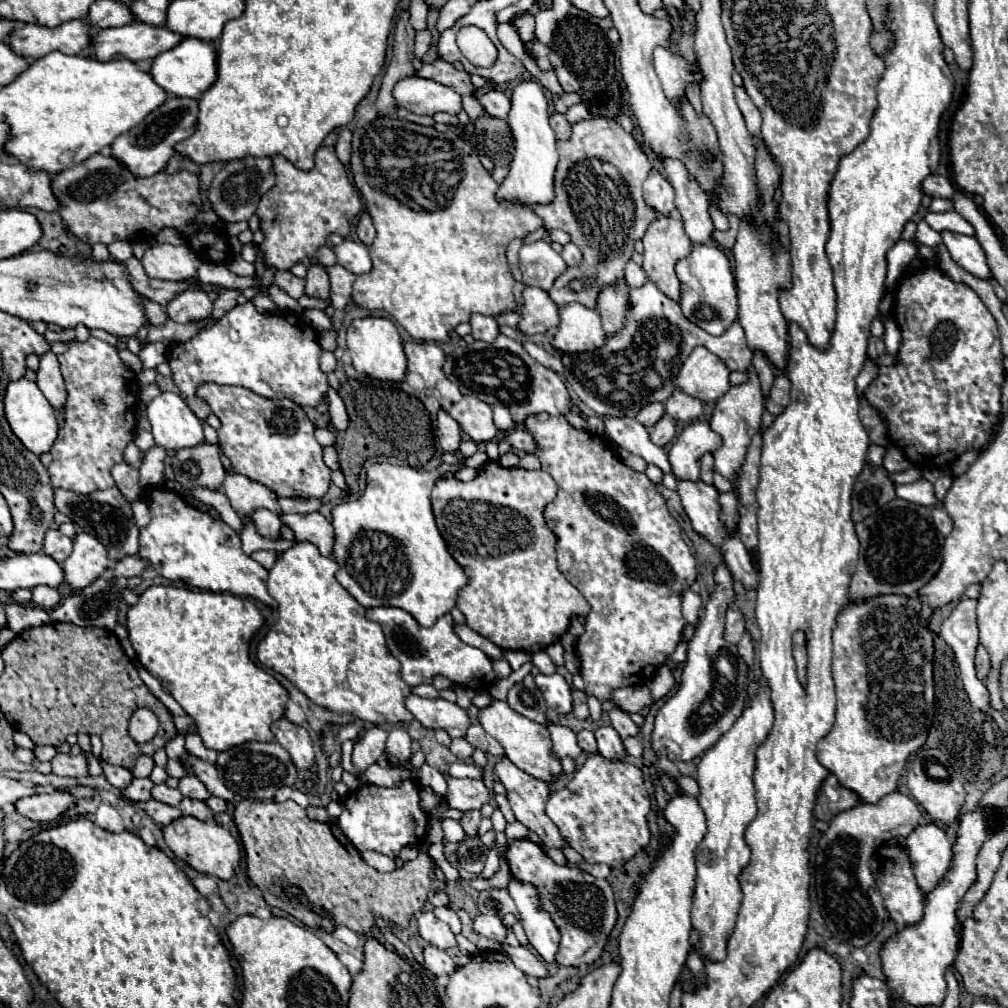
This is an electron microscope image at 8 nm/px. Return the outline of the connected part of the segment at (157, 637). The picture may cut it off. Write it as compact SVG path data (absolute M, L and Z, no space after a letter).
M150 586L138 604L126 612L128 640L132 642L140 664L166 688L166 692L182 706L182 710L196 722L196 730L206 748L216 752L256 740L272 742L270 724L284 716L288 692L266 670L256 666L248 654L254 632L264 624L256 604L224 592L188 590L174 586Z

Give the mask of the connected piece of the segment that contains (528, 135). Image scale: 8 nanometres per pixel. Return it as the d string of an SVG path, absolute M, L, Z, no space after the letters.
M530 78L516 84L510 98L510 112L508 112L508 126L514 134L514 160L510 164L510 174L500 184L498 198L500 200L518 200L524 206L526 204L546 204L554 198L554 170L558 164L556 154L556 136L554 130L548 124L550 112L548 112L548 100L544 94L544 86Z

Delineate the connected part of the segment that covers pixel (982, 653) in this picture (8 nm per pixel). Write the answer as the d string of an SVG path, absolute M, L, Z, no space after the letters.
M978 646L974 664L976 664L978 680L984 680L984 678L986 678L986 674L988 674L988 670L990 670L990 658L988 658L988 652L986 652L986 648L984 648L984 646Z

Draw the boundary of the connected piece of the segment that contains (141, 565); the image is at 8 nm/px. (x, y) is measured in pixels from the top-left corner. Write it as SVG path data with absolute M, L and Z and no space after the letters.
M126 556L126 558L116 562L116 566L112 568L112 576L114 578L132 578L132 576L142 574L146 568L150 568L150 566L142 558Z

